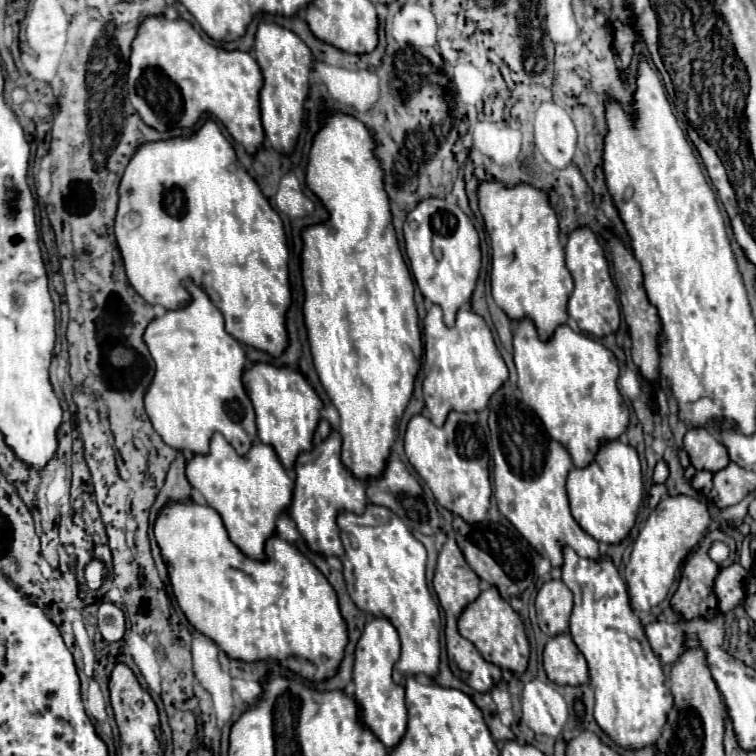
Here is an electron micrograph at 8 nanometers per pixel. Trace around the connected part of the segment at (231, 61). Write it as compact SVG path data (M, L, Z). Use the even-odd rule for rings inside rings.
M150 15L142 21L130 53L128 99L142 121L158 131L192 127L200 115L210 113L220 119L230 135L254 155L264 141L260 123L258 93L262 73L248 51L226 51L202 39L202 35L184 19L166 19Z

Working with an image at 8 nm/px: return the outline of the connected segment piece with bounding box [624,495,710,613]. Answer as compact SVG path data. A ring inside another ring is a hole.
M678 495L666 497L658 503L658 507L650 513L644 529L640 531L638 539L632 545L630 563L624 567L624 579L628 585L630 603L634 611L650 613L658 603L666 599L678 567L682 565L684 557L696 549L698 541L706 535L708 525L710 515L706 503L694 497Z

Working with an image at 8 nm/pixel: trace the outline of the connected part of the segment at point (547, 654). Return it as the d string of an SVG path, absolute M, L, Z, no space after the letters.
M568 633L550 637L544 647L544 671L558 685L582 685L588 679L584 655L574 645Z

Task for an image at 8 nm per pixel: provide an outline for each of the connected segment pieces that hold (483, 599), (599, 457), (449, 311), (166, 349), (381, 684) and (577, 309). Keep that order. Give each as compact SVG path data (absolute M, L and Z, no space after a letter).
M490 587L486 591L482 591L478 595L476 601L472 601L464 613L458 619L458 631L464 639L472 641L474 647L480 651L480 655L494 663L496 667L502 669L510 669L516 673L524 673L528 667L528 655L530 655L530 647L528 647L528 639L524 633L524 623L520 619L520 615L510 607L510 603L506 603L496 587Z
M620 439L604 441L590 465L570 469L566 489L576 523L596 541L620 543L630 533L642 501L642 471L636 449Z
M430 197L408 213L404 241L418 289L426 299L442 307L444 323L452 327L456 311L470 301L480 273L480 239L472 221L456 203Z
M190 279L184 281L184 287L190 293L190 303L186 307L166 311L162 317L154 317L154 321L150 321L146 333L142 335L156 363L154 381L150 383L150 389L146 389L144 393L146 413L150 417L152 427L162 437L162 441L174 449L208 453L210 437L212 433L218 431L240 455L244 455L256 439L254 407L242 385L242 371L246 365L244 347L240 345L240 341L236 341L232 335L226 333L224 317L220 309L210 301L210 297L200 287L196 287Z
M374 617L372 621L368 621L364 625L362 637L358 639L356 645L356 659L354 659L354 683L356 683L356 691L354 697L358 701L360 707L364 707L362 711L362 721L374 731L374 735L388 747L396 747L398 741L402 739L404 731L406 731L406 705L404 705L404 687L394 683L392 679L392 665L396 663L398 655L400 655L400 639L398 639L398 631L396 627L386 619L386 617Z
M578 227L568 235L566 267L570 269L574 279L574 291L568 299L568 315L578 323L582 331L594 337L604 337L608 333L614 333L620 325L618 291L612 283L606 255L590 227Z

